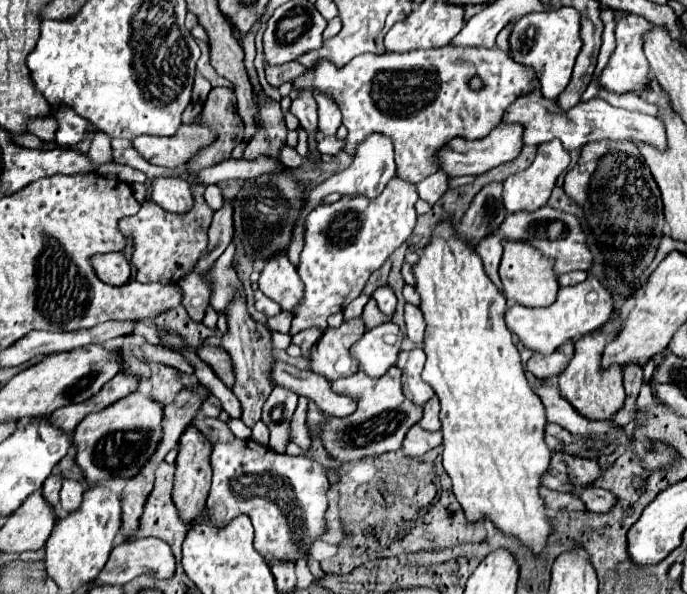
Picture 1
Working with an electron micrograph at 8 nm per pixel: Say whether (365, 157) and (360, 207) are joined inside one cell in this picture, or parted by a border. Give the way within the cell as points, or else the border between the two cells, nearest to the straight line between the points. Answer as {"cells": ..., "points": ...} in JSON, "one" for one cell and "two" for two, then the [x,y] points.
{"cells":"two","points":[[342,196],[363,195],[370,201],[375,201],[388,186],[390,179],[395,174]]}

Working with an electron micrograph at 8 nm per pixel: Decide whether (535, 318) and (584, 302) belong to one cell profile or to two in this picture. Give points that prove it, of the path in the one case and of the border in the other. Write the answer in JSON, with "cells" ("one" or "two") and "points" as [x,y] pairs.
{"cells":"one","points":[[560,314]]}

